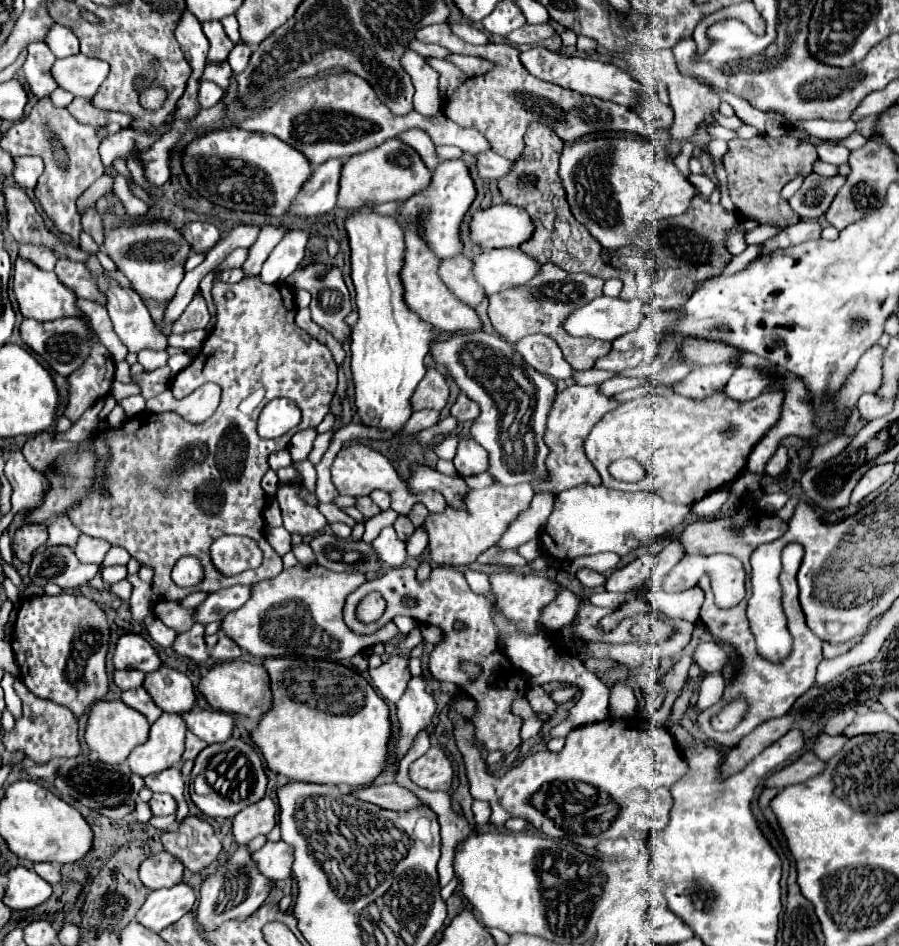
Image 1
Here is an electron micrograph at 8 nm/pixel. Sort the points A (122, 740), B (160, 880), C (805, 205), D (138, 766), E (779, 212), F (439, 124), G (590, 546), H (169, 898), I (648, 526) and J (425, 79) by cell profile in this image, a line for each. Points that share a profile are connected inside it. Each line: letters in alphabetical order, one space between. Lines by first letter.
A
B
C
D
E
F
G I
H
J

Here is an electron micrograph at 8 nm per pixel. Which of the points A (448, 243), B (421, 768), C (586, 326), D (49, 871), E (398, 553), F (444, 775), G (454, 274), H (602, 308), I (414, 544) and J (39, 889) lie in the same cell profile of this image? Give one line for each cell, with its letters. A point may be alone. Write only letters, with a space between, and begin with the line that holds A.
A
B F
C H
D
E
G
I
J

